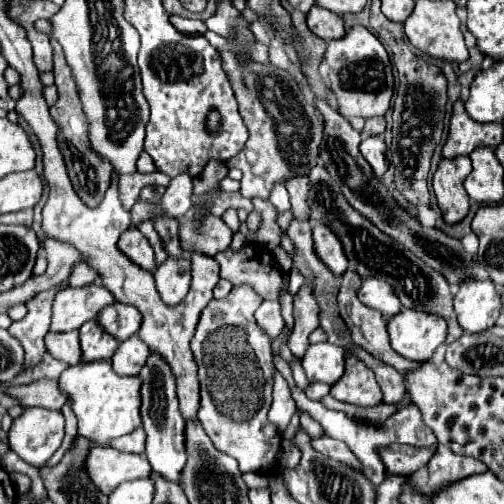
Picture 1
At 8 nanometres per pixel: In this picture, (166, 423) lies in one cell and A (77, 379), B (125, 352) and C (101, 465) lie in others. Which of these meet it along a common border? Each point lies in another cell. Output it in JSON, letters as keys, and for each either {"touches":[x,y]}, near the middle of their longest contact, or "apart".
{"A":{"touches":[140,399]},"B":{"touches":[146,362]},"C":{"touches":[149,463]}}

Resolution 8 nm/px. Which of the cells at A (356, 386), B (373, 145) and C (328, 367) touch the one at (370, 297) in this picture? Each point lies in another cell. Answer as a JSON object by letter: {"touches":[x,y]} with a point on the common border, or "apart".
{"A":"apart","B":"apart","C":"apart"}

